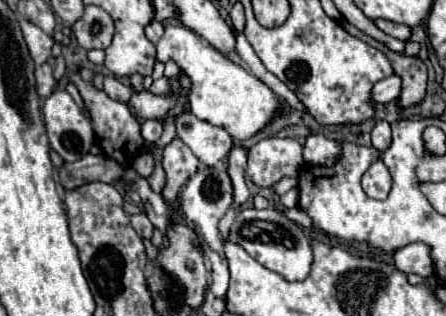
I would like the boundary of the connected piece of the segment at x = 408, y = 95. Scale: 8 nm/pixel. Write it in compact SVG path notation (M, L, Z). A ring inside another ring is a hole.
M343 22L341 25L349 34L365 40L371 46L375 46L377 50L381 50L391 60L395 74L403 80L399 102L397 102L399 108L411 108L411 106L423 102L423 98L427 94L427 68L419 58L401 56L397 52L391 52L383 42L373 40L371 36L367 36L348 22Z

